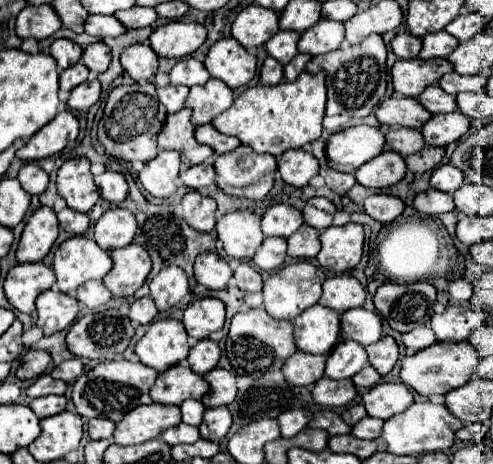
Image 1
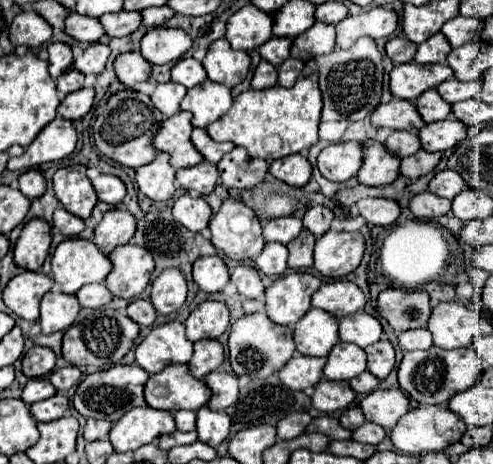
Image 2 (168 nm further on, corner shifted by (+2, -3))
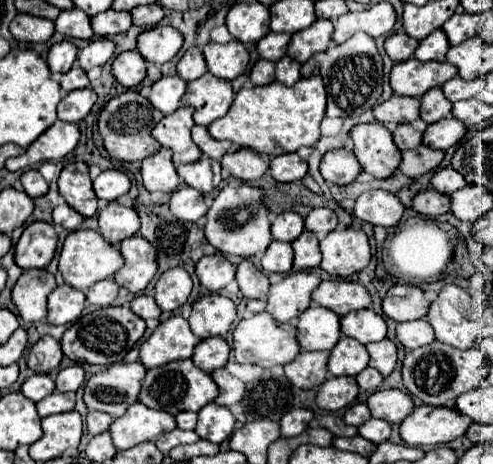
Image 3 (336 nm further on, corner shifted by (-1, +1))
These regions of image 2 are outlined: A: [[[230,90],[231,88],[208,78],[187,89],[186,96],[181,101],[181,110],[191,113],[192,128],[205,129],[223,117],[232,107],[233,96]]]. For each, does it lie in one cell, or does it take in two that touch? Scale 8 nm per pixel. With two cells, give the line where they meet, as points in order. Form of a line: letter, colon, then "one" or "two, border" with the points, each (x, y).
A: one

